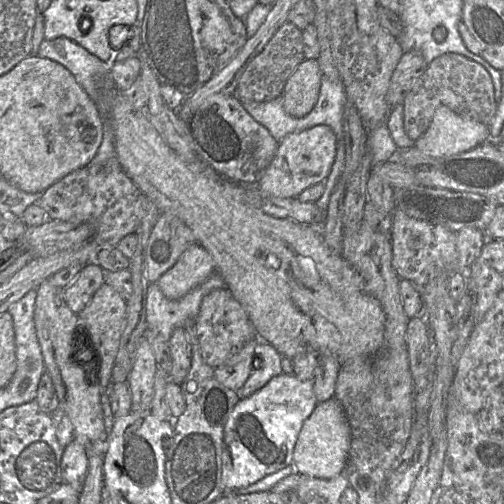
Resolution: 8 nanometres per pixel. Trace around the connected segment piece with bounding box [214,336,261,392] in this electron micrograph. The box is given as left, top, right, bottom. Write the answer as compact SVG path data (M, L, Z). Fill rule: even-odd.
M258 336L250 339L229 361L214 368L217 381L233 391L239 391L251 374L255 348L260 340Z

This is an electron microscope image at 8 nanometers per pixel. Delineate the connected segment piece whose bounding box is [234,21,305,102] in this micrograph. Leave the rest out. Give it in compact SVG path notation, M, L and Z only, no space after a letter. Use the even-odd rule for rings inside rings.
M286 21L267 42L263 50L245 66L234 95L240 102L266 102L281 96L287 79L304 59L302 30Z

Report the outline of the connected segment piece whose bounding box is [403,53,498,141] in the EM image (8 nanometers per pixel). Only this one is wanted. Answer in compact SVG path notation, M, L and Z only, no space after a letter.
M447 53L434 59L416 80L403 102L404 128L412 140L427 130L438 107L447 106L456 113L490 127L498 109L490 74L480 64L456 53Z

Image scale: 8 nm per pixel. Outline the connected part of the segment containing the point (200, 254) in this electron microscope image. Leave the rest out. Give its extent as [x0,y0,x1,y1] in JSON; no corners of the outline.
[156,243,216,299]

